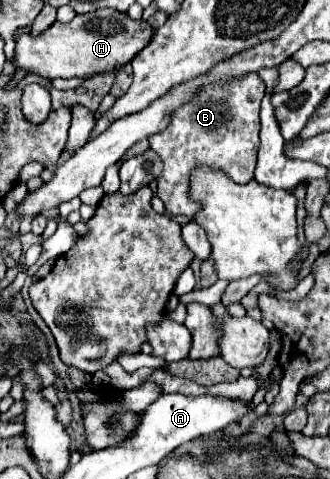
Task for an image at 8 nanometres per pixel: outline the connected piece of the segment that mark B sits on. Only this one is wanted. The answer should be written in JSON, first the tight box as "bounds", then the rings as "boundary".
{"bounds":[150,73,264,215],"boundary":[[[256,73],[234,77],[228,81],[202,85],[196,95],[172,113],[168,127],[150,135],[150,147],[164,159],[164,171],[158,177],[158,197],[172,215],[192,215],[198,203],[188,199],[188,177],[198,165],[218,167],[234,183],[248,183],[254,177],[256,153],[260,147],[260,101],[264,83]]]}

